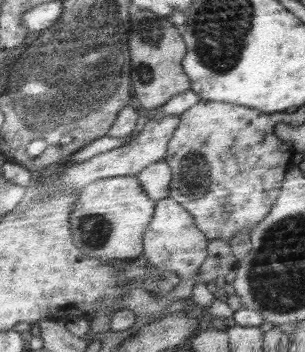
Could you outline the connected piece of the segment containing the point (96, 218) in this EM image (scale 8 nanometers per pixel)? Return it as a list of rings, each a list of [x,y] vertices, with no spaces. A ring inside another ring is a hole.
[[[136,175],[102,178],[83,187],[75,200],[70,226],[75,230],[75,246],[91,258],[135,261],[144,250],[144,236],[152,221],[155,200],[145,191]]]

